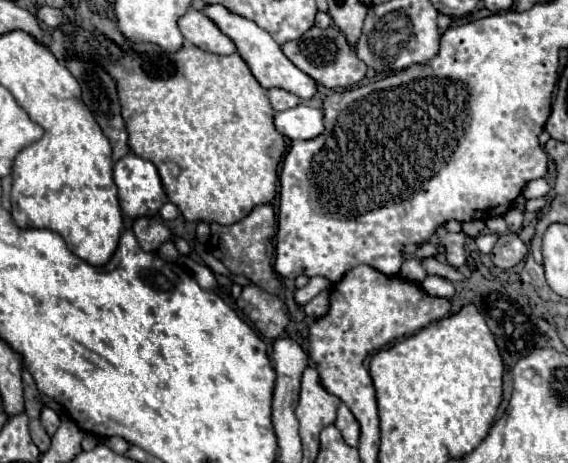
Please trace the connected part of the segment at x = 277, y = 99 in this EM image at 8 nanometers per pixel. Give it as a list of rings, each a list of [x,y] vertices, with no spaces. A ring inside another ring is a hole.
[[[273,87],[267,93],[269,93],[269,101],[271,101],[275,111],[285,111],[285,109],[297,107],[297,103],[299,103],[297,95],[293,95],[293,93],[285,91],[285,89],[279,89],[279,87]]]

